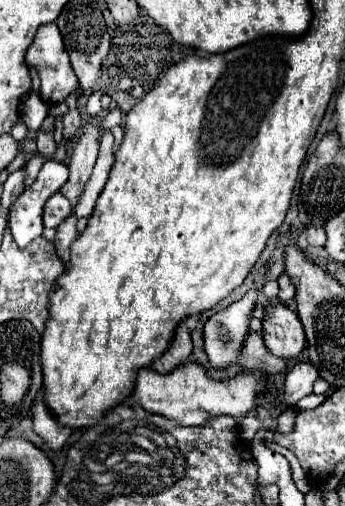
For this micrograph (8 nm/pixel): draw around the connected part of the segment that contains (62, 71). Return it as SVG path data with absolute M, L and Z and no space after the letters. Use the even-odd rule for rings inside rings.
M46 23L38 29L34 43L26 51L26 65L36 69L40 77L40 97L46 103L62 103L76 91L78 79L70 67L56 23Z

